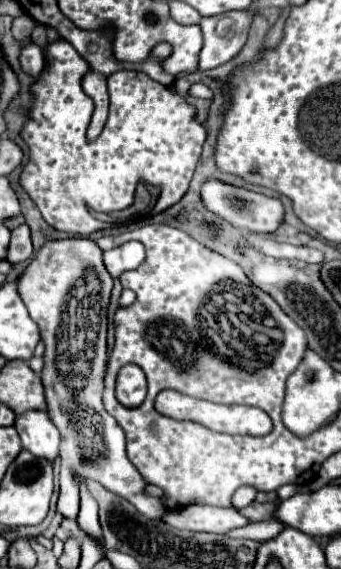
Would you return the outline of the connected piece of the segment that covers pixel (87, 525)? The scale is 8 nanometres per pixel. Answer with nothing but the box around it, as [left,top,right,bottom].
[78,483,104,545]

